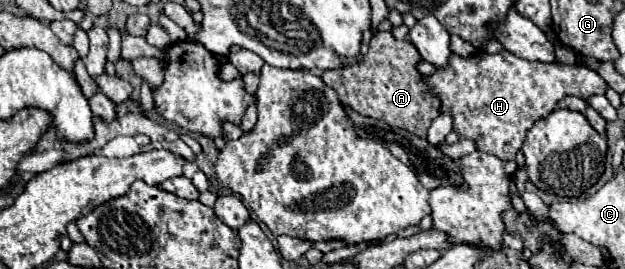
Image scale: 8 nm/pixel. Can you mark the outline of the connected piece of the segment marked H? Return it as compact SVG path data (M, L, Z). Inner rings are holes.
M502 50L498 54L488 54L488 52L476 52L468 58L450 54L448 66L436 68L432 76L426 76L428 82L428 92L436 94L440 98L440 112L448 112L454 122L454 132L458 134L460 140L474 140L476 150L492 154L504 162L514 160L518 150L524 144L526 132L532 128L532 124L540 118L546 118L556 104L566 98L566 96L578 96L582 100L588 100L590 96L596 94L606 94L606 80L586 68L584 64L542 64L542 62L528 62L524 58L516 58L512 52Z

